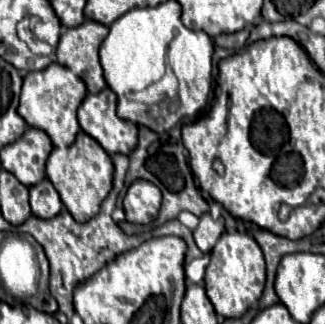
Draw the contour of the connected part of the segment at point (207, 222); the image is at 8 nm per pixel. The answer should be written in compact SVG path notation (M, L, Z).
M203 214L199 218L199 226L193 230L193 238L195 238L195 244L197 248L203 252L203 254L209 254L213 250L213 246L217 244L219 236L223 234L225 226L223 226L223 218L219 220L213 220L211 214Z

